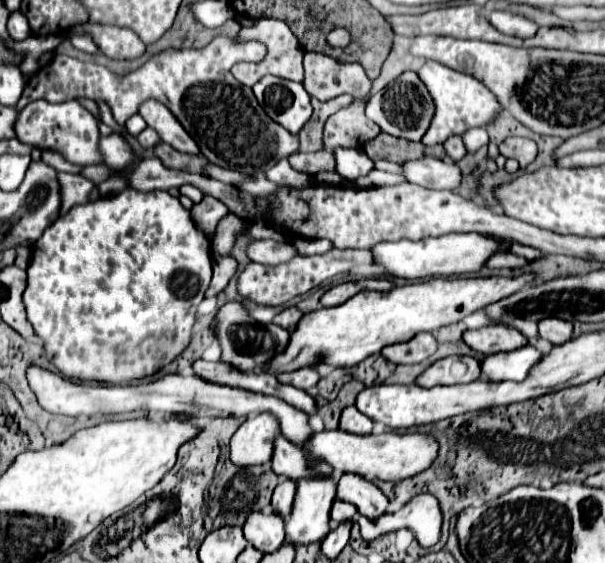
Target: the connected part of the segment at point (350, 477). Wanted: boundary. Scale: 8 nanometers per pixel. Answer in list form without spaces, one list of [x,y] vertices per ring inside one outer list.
[[[343,474],[337,482],[337,498],[351,502],[359,514],[367,518],[377,518],[385,514],[389,500],[385,494],[369,480],[357,474]]]

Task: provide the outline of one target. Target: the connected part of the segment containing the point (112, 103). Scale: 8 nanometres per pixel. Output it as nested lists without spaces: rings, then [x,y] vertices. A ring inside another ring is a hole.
[[[215,38],[209,46],[203,50],[165,50],[157,54],[157,58],[151,58],[147,64],[143,64],[139,70],[127,74],[127,76],[115,76],[105,66],[93,64],[93,62],[79,62],[75,58],[55,54],[53,60],[29,76],[23,96],[17,102],[17,110],[23,110],[33,100],[49,100],[49,102],[65,102],[65,100],[77,100],[77,98],[91,98],[95,102],[105,102],[111,108],[111,114],[117,124],[125,124],[127,118],[137,114],[139,106],[153,98],[161,104],[167,104],[167,108],[173,112],[173,116],[181,122],[181,126],[193,136],[193,140],[199,144],[201,154],[215,166],[223,166],[229,170],[237,170],[241,174],[253,174],[253,172],[267,172],[271,166],[277,164],[277,160],[289,158],[299,150],[299,138],[289,134],[283,126],[273,122],[257,104],[253,90],[237,82],[231,74],[231,66],[235,62],[248,61],[260,62],[265,56],[265,46],[261,42],[247,42],[237,44],[235,38]]]

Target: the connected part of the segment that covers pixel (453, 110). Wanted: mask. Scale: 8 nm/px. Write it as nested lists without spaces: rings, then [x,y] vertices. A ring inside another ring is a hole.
[[[433,60],[425,62],[425,66],[417,74],[425,82],[425,86],[429,88],[429,92],[435,100],[433,122],[421,140],[421,144],[425,144],[425,146],[443,144],[449,136],[463,136],[471,128],[487,126],[501,112],[501,106],[499,106],[495,94],[491,94],[487,90],[487,86],[483,86],[483,82],[479,82],[477,78],[473,78],[469,74],[455,72],[447,66],[441,66],[439,62],[433,62]]]

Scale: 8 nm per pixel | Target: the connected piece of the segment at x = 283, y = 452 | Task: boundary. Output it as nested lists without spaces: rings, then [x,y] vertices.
[[[279,434],[279,438],[275,438],[275,450],[273,450],[273,472],[291,480],[299,480],[305,476],[315,476],[315,472],[311,472],[307,468],[307,458],[303,454],[303,450],[299,450],[297,446],[293,446],[287,438],[283,438]]]

